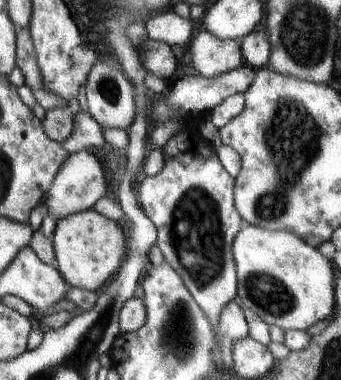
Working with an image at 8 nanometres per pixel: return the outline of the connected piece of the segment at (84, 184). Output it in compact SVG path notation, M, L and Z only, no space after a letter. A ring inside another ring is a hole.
M88 150L69 153L48 188L44 202L57 221L63 217L92 210L98 199L106 196L106 177L100 161Z

